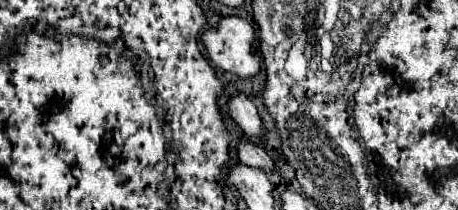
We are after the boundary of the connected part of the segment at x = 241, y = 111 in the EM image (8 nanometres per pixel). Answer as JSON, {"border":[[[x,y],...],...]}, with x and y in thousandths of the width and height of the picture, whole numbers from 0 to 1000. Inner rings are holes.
{"border":[[[520,438],[520,448],[502,476],[498,505],[502,505],[502,552],[520,581],[520,600],[533,619],[533,638],[576,667],[576,629],[581,629],[581,619],[576,619],[572,562],[563,552],[559,505],[555,505],[528,438]]]}

